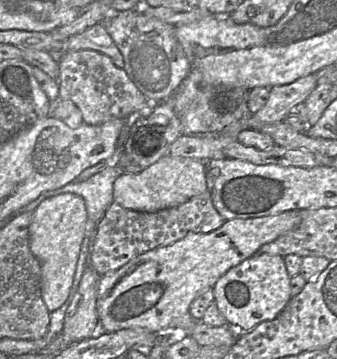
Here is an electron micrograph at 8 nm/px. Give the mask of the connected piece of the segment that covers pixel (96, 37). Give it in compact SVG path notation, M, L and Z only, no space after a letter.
M103 23L95 24L81 33L70 36L64 41L62 53L81 49L101 52L110 57L117 67L123 68L124 66L122 54L107 33Z

